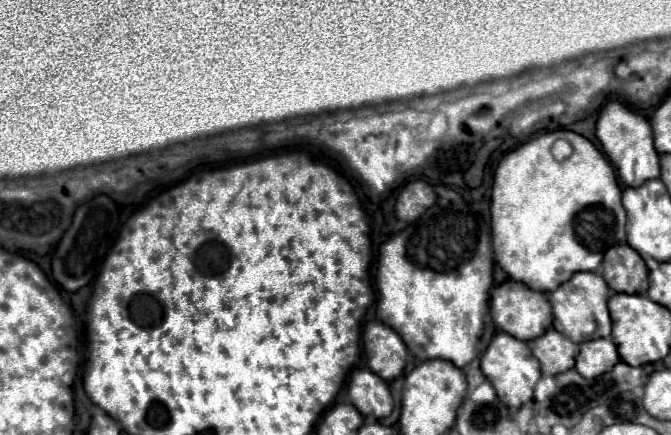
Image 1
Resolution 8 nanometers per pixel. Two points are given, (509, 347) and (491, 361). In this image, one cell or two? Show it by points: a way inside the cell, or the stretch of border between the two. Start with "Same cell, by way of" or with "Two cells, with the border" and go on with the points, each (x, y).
Same cell, by way of (506, 362), (491, 358)

